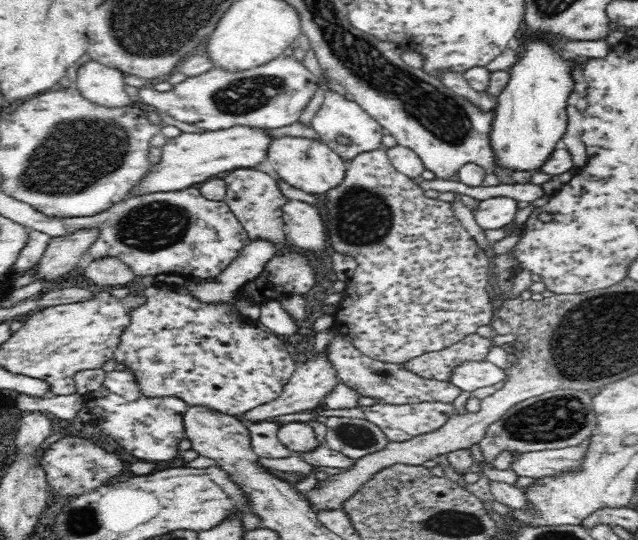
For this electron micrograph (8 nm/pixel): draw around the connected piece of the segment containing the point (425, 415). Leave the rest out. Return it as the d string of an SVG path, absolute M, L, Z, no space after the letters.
M441 401L403 405L379 402L364 410L366 418L378 425L390 442L399 443L439 429L452 415L457 414L452 403Z

